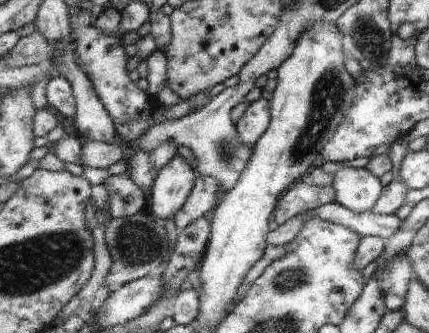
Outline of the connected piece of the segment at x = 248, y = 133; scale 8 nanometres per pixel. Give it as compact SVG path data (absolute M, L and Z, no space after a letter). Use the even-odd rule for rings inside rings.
M260 98L252 102L236 125L238 134L244 140L244 144L253 149L270 128L271 120L271 104L269 100Z

